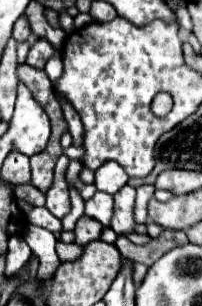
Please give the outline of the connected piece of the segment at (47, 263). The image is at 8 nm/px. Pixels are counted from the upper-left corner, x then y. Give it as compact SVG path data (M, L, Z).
M28 225L26 233L24 233L24 241L28 243L28 247L32 249L32 255L38 257L40 265L38 265L38 281L50 281L54 277L54 272L60 264L60 259L56 253L56 242L53 233Z

